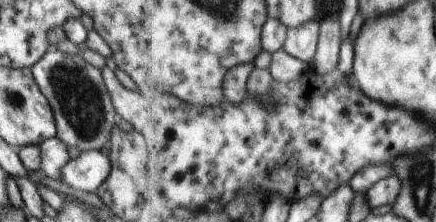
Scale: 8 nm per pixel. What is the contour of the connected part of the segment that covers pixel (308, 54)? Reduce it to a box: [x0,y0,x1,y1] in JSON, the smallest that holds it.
[285,20,322,63]

